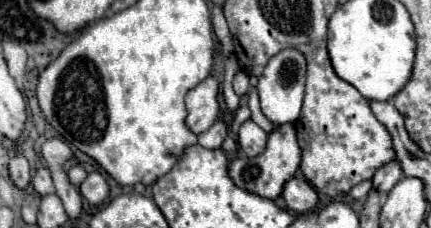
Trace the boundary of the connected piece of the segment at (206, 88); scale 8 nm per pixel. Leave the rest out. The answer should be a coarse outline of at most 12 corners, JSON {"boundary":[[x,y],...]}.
{"boundary":[[212,76],[186,94],[186,126],[206,132],[220,116]]}

